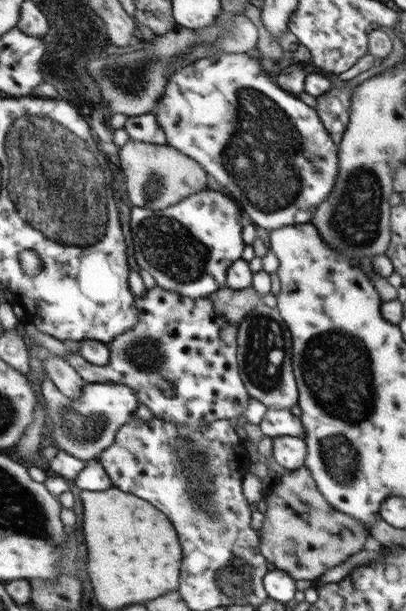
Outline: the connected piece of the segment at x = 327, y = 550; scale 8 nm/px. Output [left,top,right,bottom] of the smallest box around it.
[259,467,368,581]

